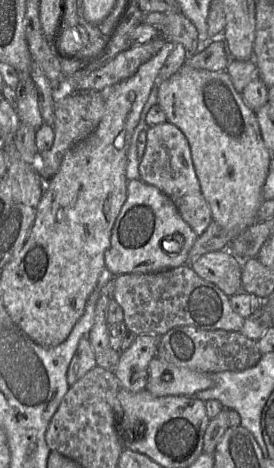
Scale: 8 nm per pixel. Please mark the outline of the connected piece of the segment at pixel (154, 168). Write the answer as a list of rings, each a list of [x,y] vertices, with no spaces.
[[[165,122],[146,128],[147,143],[144,155],[139,162],[141,180],[158,188],[174,203],[183,220],[199,237],[213,221],[211,209],[204,198],[197,178],[189,142],[175,125]]]

